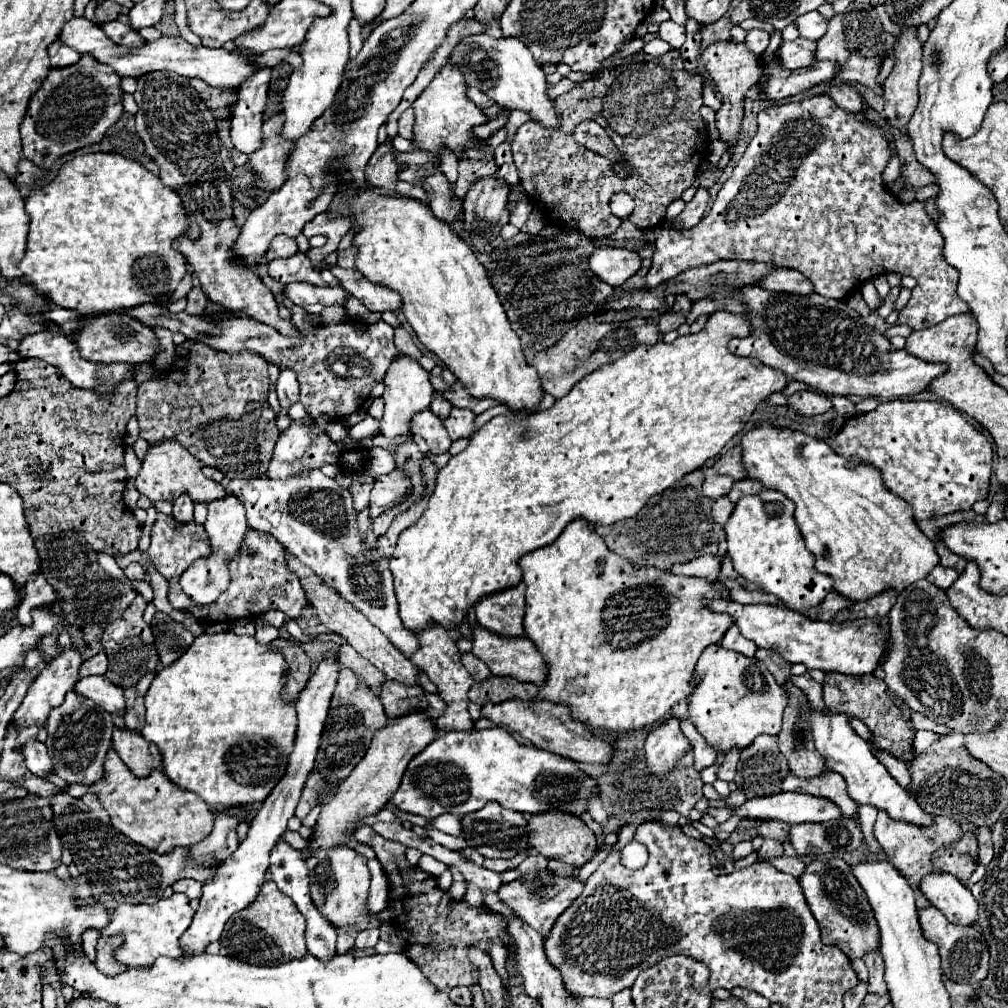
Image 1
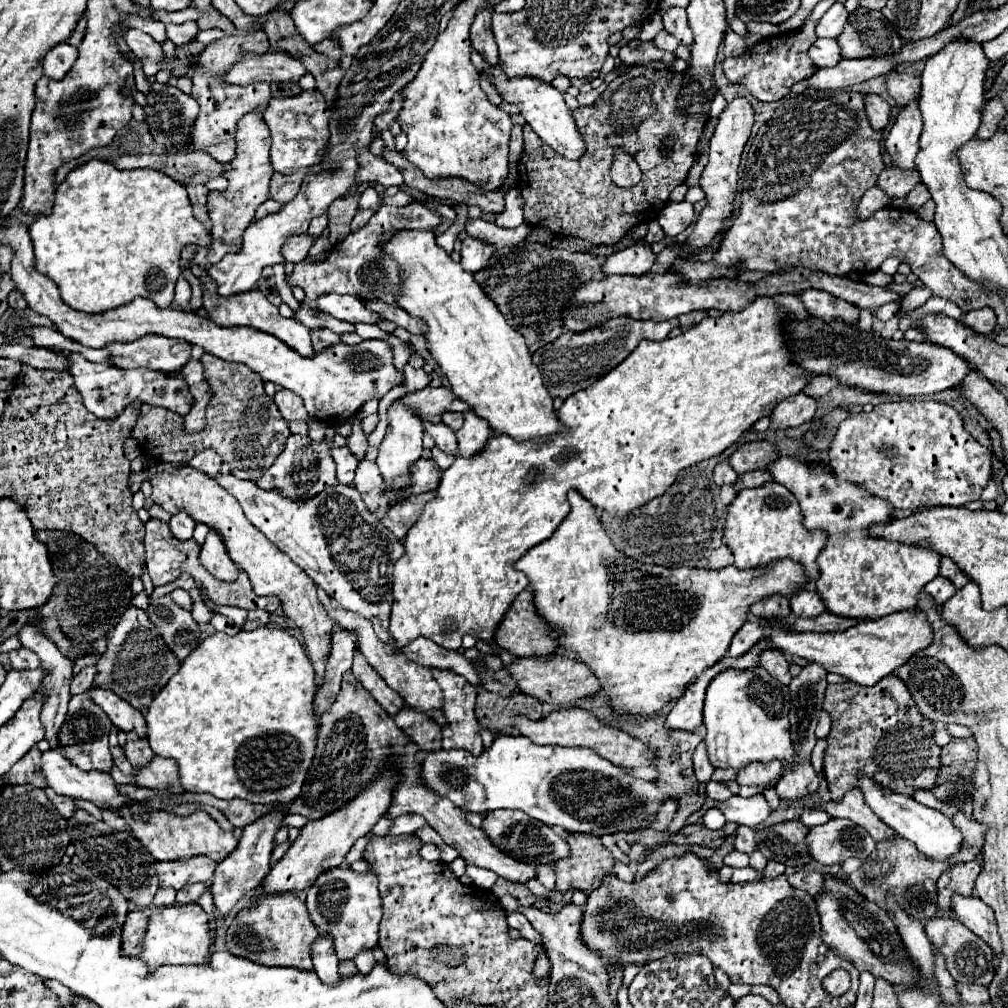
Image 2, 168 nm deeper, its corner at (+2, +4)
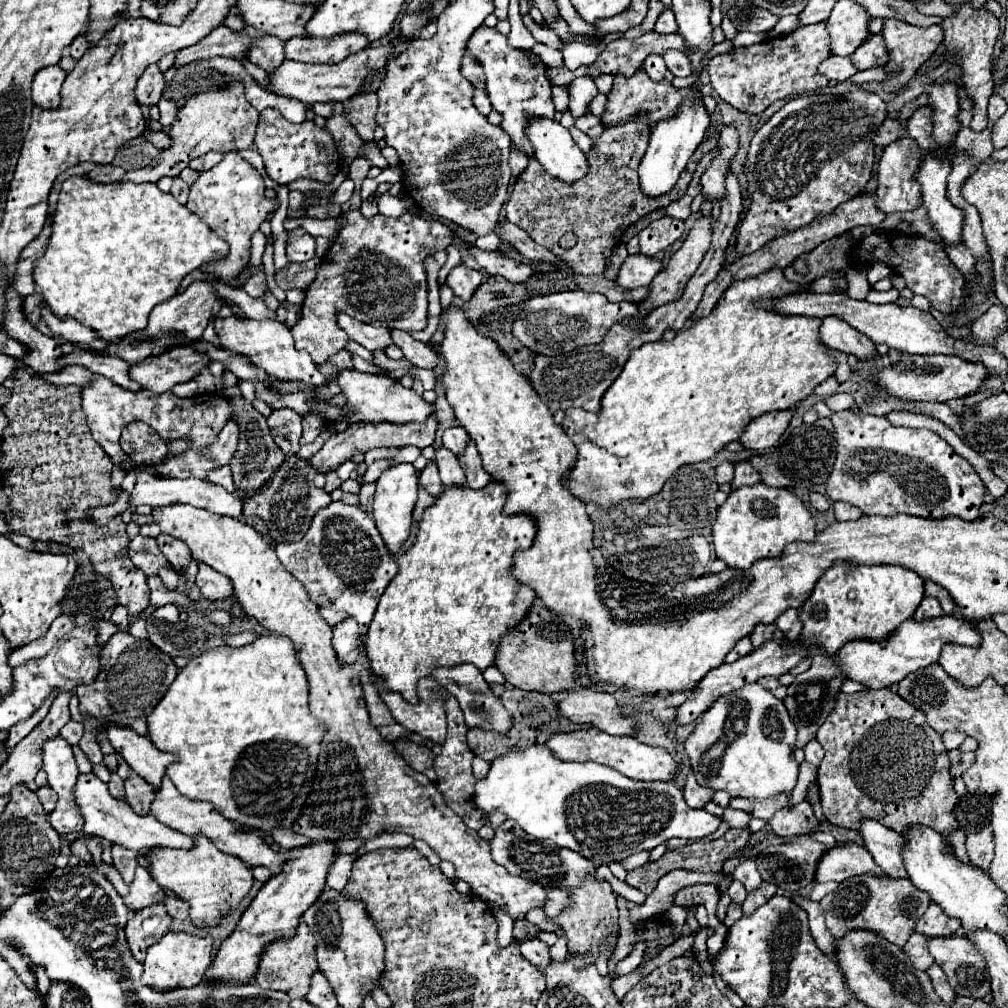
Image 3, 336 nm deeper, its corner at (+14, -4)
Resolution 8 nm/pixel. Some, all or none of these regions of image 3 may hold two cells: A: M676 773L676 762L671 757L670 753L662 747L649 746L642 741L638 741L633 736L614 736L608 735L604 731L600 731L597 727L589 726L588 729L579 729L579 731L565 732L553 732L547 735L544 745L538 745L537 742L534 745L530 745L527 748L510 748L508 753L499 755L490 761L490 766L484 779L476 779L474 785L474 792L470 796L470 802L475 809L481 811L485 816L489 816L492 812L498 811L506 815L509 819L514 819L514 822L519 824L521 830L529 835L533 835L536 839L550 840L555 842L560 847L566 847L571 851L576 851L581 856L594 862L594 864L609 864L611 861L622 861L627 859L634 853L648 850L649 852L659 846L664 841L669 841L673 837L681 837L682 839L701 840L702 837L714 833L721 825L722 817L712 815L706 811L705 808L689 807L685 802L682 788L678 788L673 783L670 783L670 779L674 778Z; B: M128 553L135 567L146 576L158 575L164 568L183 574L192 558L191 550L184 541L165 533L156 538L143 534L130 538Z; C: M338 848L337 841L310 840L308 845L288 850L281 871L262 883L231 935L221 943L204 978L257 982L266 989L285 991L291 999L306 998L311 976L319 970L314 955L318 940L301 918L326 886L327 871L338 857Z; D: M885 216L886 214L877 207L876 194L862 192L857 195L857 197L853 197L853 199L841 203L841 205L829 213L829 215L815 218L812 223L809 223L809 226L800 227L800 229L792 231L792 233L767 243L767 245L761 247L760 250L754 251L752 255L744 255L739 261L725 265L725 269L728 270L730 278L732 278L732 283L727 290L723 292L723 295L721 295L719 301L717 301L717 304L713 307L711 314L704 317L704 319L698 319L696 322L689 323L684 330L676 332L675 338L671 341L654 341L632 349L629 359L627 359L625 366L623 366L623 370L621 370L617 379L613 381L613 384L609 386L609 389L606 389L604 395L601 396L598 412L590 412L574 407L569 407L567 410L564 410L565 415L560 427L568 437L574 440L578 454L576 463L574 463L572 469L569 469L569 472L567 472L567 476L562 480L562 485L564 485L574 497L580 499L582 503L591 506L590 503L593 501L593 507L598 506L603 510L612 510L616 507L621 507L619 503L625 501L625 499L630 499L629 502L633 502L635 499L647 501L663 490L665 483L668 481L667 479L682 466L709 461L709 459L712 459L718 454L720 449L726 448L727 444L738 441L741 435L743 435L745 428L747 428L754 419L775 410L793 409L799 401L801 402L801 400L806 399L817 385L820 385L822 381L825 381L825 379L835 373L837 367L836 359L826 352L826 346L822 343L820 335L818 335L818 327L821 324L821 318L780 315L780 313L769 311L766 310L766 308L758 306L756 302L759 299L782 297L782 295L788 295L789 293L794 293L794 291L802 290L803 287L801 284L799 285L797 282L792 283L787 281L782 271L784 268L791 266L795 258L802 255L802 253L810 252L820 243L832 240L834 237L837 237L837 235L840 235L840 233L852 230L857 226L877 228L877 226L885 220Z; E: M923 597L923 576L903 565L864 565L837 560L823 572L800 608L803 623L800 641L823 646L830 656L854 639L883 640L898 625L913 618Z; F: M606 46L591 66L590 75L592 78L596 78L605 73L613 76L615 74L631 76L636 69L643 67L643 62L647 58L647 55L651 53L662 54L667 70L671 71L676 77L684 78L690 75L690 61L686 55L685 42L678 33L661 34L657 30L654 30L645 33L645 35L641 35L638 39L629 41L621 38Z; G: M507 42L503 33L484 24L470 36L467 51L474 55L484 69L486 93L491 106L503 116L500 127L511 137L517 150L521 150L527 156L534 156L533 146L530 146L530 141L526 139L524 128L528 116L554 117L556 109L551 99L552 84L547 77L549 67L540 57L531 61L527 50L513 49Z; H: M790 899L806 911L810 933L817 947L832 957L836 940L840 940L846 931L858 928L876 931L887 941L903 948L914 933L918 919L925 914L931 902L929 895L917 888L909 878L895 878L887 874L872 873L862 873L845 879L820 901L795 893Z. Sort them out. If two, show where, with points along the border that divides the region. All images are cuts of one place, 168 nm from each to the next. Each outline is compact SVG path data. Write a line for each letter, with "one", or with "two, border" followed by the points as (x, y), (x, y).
A: two, border (544, 746), (562, 760), (592, 760), (630, 778), (669, 782)
B: two, border (156, 538), (155, 541), (160, 552), (172, 567)
C: two, border (300, 919), (291, 935), (274, 938), (262, 949), (257, 959), (254, 981)
D: two, border (781, 270), (775, 267), (749, 278), (732, 281)
E: one
F: two, border (685, 52), (680, 48), (669, 48), (662, 54)
G: one
H: two, border (820, 901), (825, 924), (828, 931), (836, 939)

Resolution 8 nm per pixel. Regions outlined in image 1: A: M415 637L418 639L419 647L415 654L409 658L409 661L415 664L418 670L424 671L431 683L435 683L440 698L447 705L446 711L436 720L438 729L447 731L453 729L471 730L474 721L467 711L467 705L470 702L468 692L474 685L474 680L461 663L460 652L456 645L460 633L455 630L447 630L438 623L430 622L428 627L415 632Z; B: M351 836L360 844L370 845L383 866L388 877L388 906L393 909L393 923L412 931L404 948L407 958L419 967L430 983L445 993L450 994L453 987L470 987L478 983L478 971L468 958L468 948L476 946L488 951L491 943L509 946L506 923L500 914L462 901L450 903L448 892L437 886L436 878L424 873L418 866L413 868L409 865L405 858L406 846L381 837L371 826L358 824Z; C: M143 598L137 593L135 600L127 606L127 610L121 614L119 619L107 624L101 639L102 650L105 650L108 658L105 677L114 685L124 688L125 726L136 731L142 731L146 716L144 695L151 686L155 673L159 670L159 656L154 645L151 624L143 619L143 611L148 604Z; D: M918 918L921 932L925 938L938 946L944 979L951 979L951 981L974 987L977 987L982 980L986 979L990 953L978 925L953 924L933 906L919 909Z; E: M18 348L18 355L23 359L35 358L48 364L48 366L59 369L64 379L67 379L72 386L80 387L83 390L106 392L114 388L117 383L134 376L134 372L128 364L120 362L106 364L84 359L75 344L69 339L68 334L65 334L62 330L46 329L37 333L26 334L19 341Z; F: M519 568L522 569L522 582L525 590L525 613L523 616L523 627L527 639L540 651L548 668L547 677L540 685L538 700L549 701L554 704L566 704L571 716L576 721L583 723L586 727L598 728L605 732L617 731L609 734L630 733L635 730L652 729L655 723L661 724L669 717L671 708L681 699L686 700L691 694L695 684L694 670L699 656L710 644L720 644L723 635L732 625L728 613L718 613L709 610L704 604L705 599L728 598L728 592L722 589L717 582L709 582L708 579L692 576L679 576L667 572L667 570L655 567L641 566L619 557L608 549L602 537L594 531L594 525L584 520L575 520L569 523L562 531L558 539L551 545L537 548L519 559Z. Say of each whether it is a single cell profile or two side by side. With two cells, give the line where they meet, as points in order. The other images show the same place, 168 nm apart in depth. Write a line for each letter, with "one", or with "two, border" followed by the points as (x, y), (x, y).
A: one
B: one
C: two, border (154, 673), (146, 673), (133, 685), (127, 686), (124, 689)
D: one
E: one
F: one

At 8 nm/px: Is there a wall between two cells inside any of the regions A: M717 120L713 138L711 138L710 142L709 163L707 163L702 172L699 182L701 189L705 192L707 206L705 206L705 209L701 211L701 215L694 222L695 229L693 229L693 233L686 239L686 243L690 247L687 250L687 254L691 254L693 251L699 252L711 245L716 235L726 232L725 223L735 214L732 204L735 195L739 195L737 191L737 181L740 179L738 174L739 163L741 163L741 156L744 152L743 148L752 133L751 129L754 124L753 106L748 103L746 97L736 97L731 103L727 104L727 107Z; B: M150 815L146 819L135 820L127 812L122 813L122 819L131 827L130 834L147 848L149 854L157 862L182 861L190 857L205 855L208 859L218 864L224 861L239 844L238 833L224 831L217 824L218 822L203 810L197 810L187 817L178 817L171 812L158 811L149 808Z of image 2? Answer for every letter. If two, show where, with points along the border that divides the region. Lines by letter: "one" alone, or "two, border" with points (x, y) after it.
A: one
B: one

